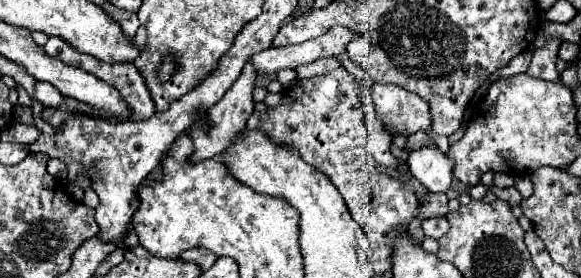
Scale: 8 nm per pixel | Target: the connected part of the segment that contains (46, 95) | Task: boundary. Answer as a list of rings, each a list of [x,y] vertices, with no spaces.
[[[36,82],[34,84],[34,100],[42,104],[42,108],[60,108],[64,102],[64,96],[54,88],[50,82]]]

